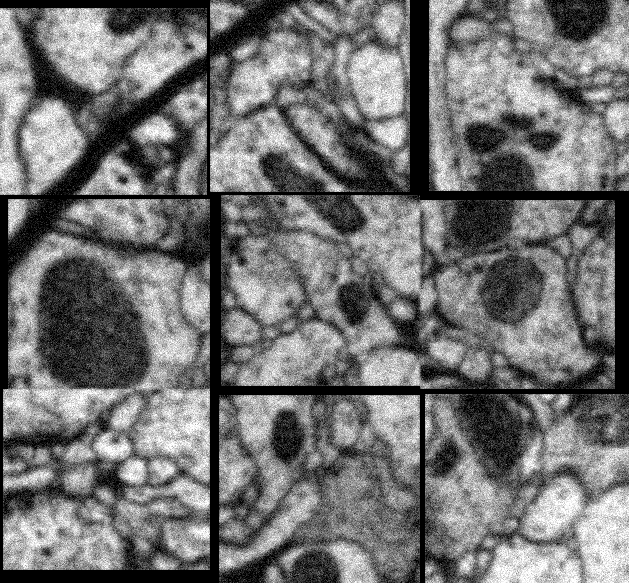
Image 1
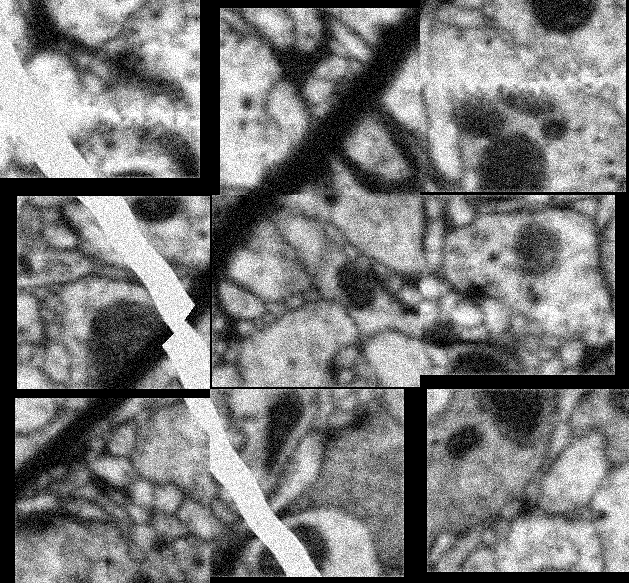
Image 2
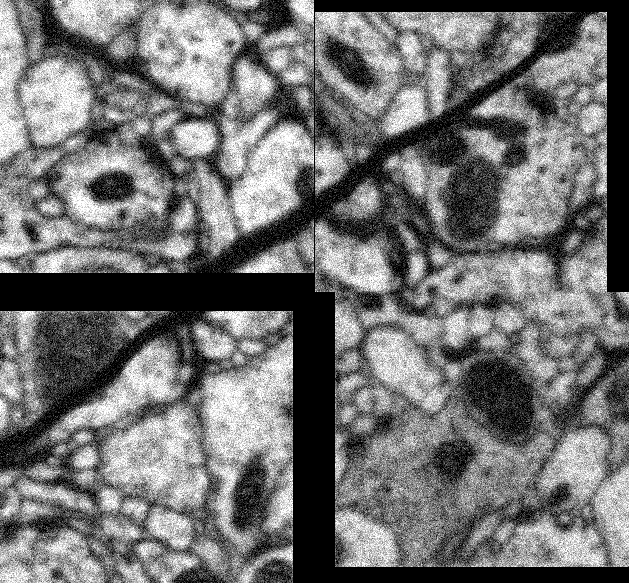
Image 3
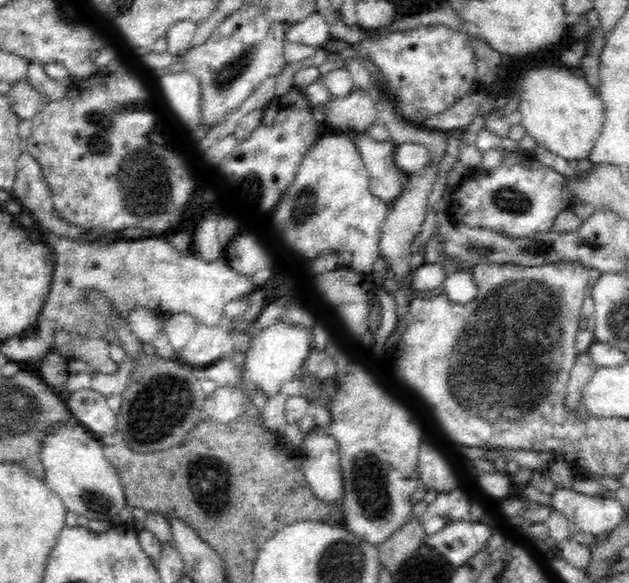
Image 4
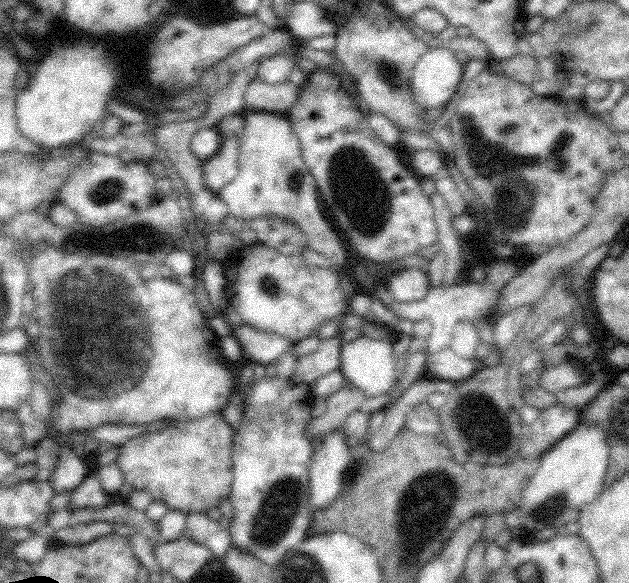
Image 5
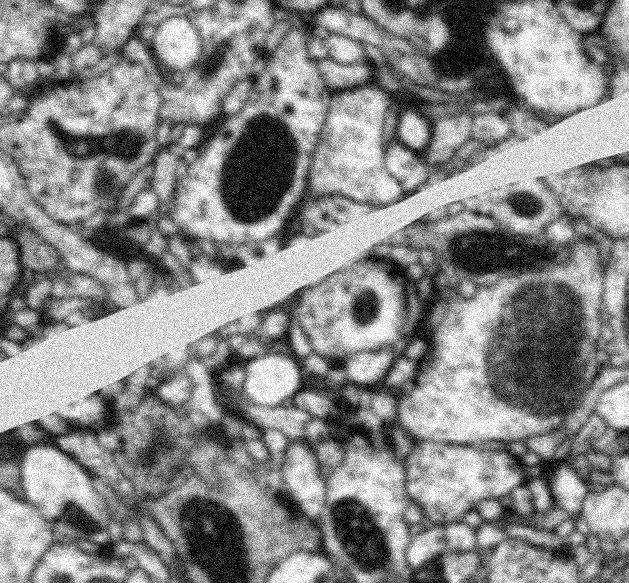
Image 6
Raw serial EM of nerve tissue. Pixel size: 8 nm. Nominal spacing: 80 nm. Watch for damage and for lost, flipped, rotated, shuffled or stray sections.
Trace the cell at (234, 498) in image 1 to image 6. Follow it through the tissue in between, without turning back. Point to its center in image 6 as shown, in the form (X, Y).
(449, 479)

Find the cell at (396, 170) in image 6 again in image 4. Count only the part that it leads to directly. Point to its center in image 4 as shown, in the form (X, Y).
(385, 182)

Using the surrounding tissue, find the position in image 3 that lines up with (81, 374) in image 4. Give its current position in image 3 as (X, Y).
(575, 360)

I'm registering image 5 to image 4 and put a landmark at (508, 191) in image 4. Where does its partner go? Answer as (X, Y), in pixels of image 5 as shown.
(107, 181)

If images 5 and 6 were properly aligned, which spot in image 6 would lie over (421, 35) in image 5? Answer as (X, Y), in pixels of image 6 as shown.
(195, 5)

